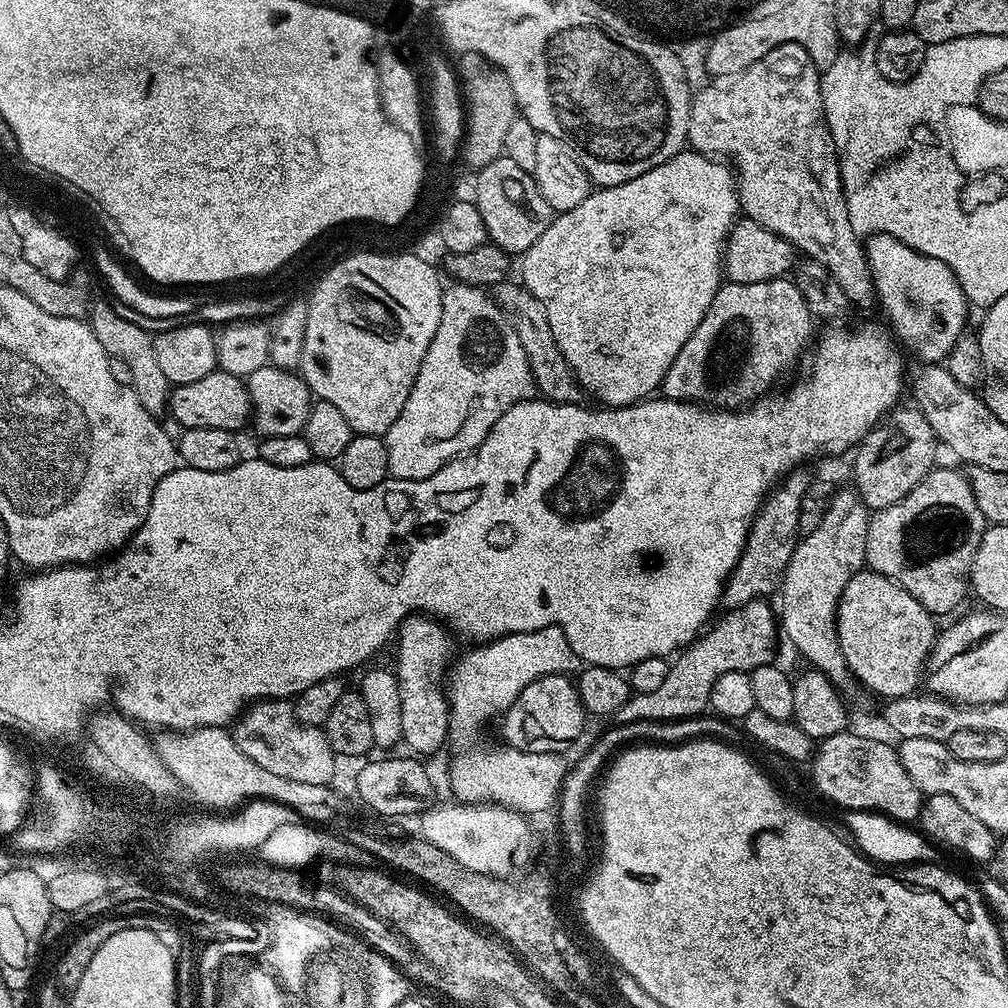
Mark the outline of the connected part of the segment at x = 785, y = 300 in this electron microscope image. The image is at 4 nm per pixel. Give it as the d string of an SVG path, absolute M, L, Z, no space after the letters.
M777 278L745 284L721 283L702 322L698 322L694 334L686 338L686 346L678 350L678 358L674 358L670 370L666 370L663 395L669 400L703 402L721 410L739 410L765 395L771 389L768 387L799 358L800 351L809 347L813 339L812 324L814 317L791 279Z

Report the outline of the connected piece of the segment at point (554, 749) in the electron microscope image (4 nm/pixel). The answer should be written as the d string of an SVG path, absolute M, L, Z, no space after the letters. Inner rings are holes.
M551 673L537 678L514 698L514 702L499 717L500 736L510 748L521 748L524 752L556 754L561 750L560 744L568 744L576 740L584 732L586 713L580 701L573 677L568 674ZM540 732L544 736L540 736Z

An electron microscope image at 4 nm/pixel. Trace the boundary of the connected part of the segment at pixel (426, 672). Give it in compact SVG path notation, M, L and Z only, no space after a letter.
M409 614L398 629L394 673L401 690L403 747L417 757L425 758L439 750L448 740L448 697L442 685L450 668L452 640L449 629L427 614Z

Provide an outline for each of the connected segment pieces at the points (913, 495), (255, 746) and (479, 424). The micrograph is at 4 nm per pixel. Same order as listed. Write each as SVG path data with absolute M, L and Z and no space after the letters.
M933 467L926 478L922 478L922 482L918 482L918 486L906 494L906 498L894 502L894 506L879 509L869 519L866 534L867 567L890 578L902 586L902 590L914 594L914 598L918 598L926 611L936 618L954 611L969 595L970 576L956 576L956 592L935 592L934 584L938 583L935 575L928 577L928 584L912 584L912 552L900 552L900 548L912 548L912 536L900 536L900 532L904 532L904 524L912 524L912 520L920 520L920 516L936 516L936 520L940 520L940 516L948 516L948 524L952 524L952 528L928 540L928 544L944 544L944 548L948 548L944 556L936 556L936 552L928 556L928 560L932 560L932 568L940 564L940 576L944 576L944 580L948 580L948 568L952 568L952 572L966 572L964 564L968 564L968 552L972 552L972 544L978 544L986 527L982 510L978 510L978 502L972 497L972 484L967 475L963 471L940 467Z
M291 699L253 703L235 721L234 739L246 758L258 762L258 766L262 766L262 770L270 770L270 774L278 774L294 782L306 782L310 786L333 783L338 757L320 728L300 723Z
M459 282L453 283L451 286L444 289L442 322L438 322L438 330L434 334L434 342L430 342L430 350L426 350L426 358L422 358L422 370L418 370L418 378L410 390L410 398L406 398L406 406L402 406L402 414L398 414L394 426L390 426L390 430L385 432L382 437L388 451L388 471L397 480L430 478L439 468L447 464L448 461L455 460L456 457L471 453L473 450L479 448L482 441L488 437L488 431L494 426L494 422L498 422L501 414L506 410L510 410L510 406L529 399L534 392L532 371L528 365L526 350L522 350L522 342L514 330L512 321L508 319L508 315L496 307L495 299L489 293L488 296L484 293L487 291L470 284L461 284Z

